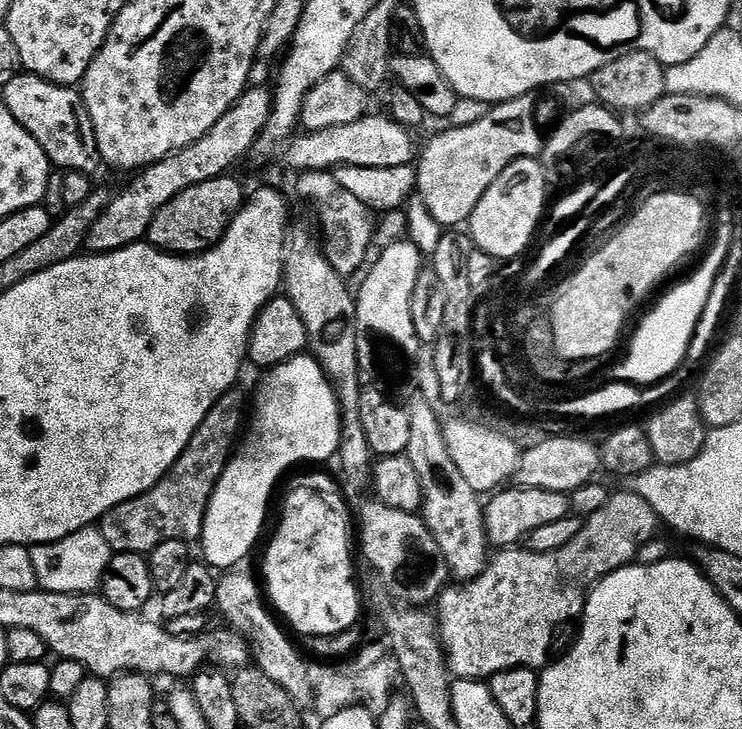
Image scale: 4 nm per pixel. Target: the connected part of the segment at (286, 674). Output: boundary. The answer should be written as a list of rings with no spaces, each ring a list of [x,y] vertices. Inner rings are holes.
[[[244,570],[225,571],[217,579],[215,611],[228,612],[228,620],[232,623],[229,625],[242,636],[249,638],[254,645],[255,663],[263,668],[267,676],[274,678],[274,682],[278,682],[278,686],[282,686],[286,694],[290,694],[296,707],[301,710],[311,709],[315,705],[315,694],[310,684],[309,665],[304,664],[299,650],[288,641],[289,633],[276,625],[277,617],[266,607],[266,596],[258,580],[256,585],[254,577],[240,571]]]

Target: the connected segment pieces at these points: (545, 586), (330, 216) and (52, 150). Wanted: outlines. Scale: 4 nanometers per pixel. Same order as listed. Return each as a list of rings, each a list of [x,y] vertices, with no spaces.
[[[631,490],[613,491],[606,506],[587,517],[582,530],[578,530],[578,534],[574,534],[574,539],[566,542],[562,550],[538,554],[520,546],[512,546],[507,550],[497,551],[478,578],[467,581],[463,586],[456,586],[460,588],[445,587],[438,597],[438,623],[440,640],[448,655],[448,667],[453,677],[487,681],[488,677],[511,668],[543,669],[550,660],[548,651],[552,648],[556,627],[567,620],[575,621],[583,617],[592,587],[611,572],[627,568],[633,563],[640,548],[657,539],[656,527],[661,527],[661,524],[650,502],[646,502],[638,493]]]
[[[331,171],[305,172],[297,180],[300,180],[296,184],[297,190],[310,203],[316,204],[316,212],[320,215],[319,235],[322,237],[324,257],[328,259],[330,266],[334,266],[334,270],[338,270],[340,276],[352,278],[356,271],[359,273],[365,267],[369,259],[368,247],[372,244],[373,213],[362,202],[358,202],[354,194],[349,194],[343,186],[338,186]]]
[[[22,74],[11,82],[6,82],[2,89],[2,103],[32,135],[34,142],[42,146],[42,150],[48,155],[49,164],[64,172],[89,174],[96,174],[102,168],[94,122],[90,122],[90,110],[86,110],[83,95],[75,87],[55,84],[41,76]]]

